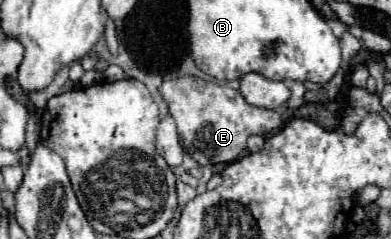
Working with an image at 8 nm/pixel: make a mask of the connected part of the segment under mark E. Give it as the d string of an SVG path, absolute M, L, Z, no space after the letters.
M191 75L163 81L159 93L169 105L169 115L175 119L185 153L189 153L199 165L233 163L247 149L247 139L251 135L267 135L279 131L283 125L279 111L253 107L237 89Z

